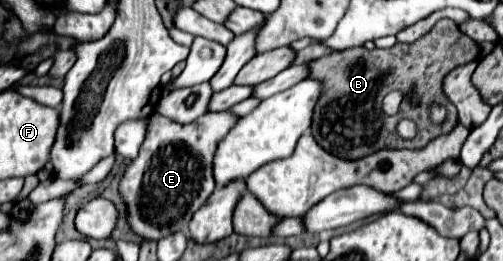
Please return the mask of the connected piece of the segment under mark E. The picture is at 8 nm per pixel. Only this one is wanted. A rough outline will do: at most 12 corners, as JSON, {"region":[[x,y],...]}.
{"region":[[150,117],[118,183],[144,241],[184,231],[238,119]]}

